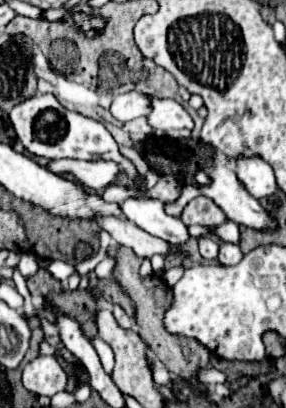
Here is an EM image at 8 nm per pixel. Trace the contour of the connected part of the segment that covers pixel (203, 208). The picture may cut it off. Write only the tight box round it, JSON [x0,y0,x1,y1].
[181,196,227,226]

